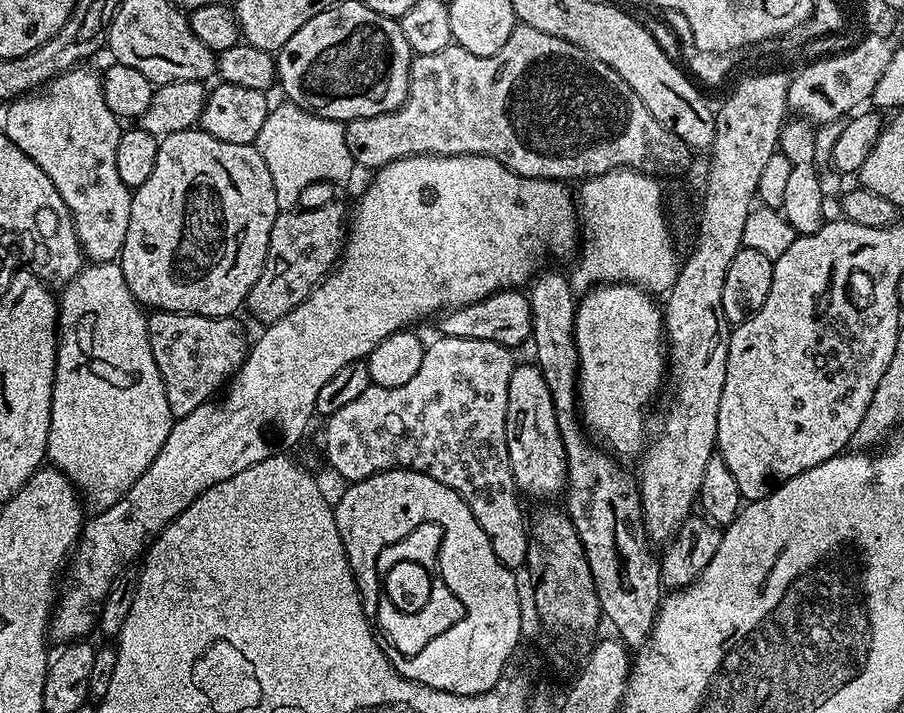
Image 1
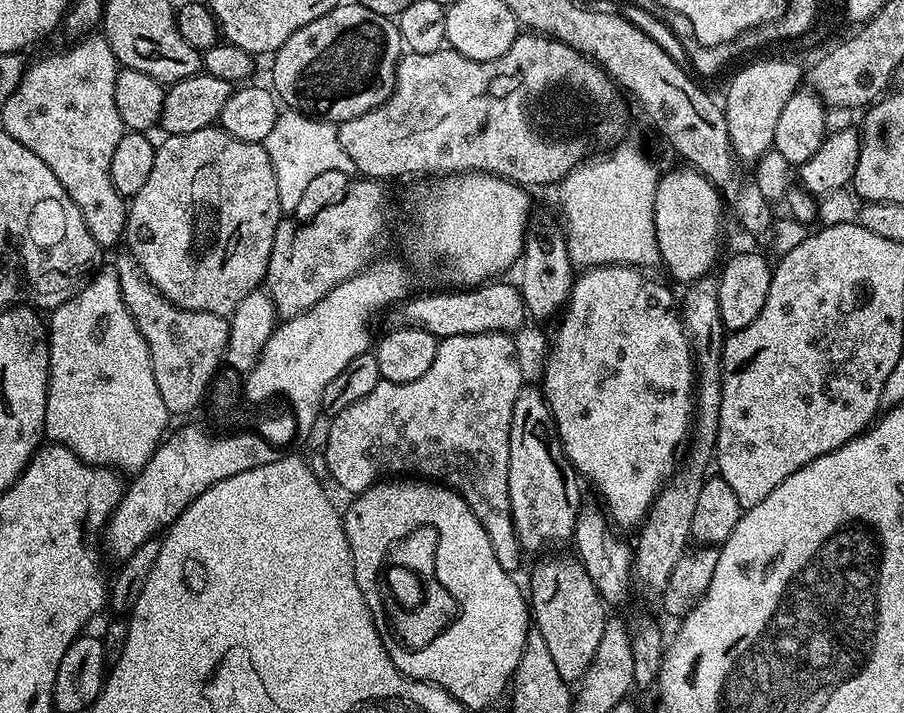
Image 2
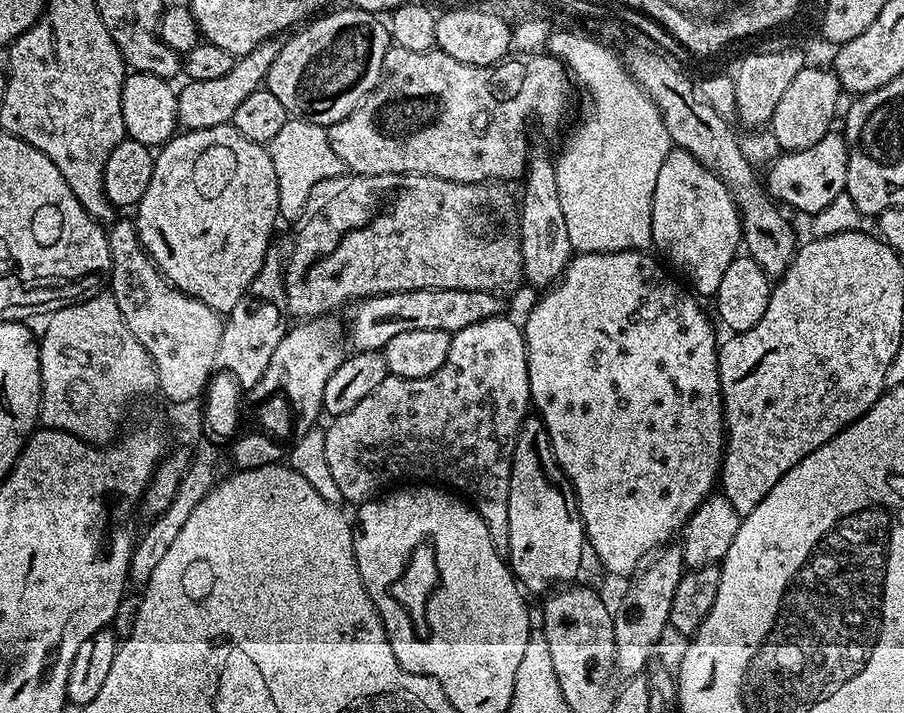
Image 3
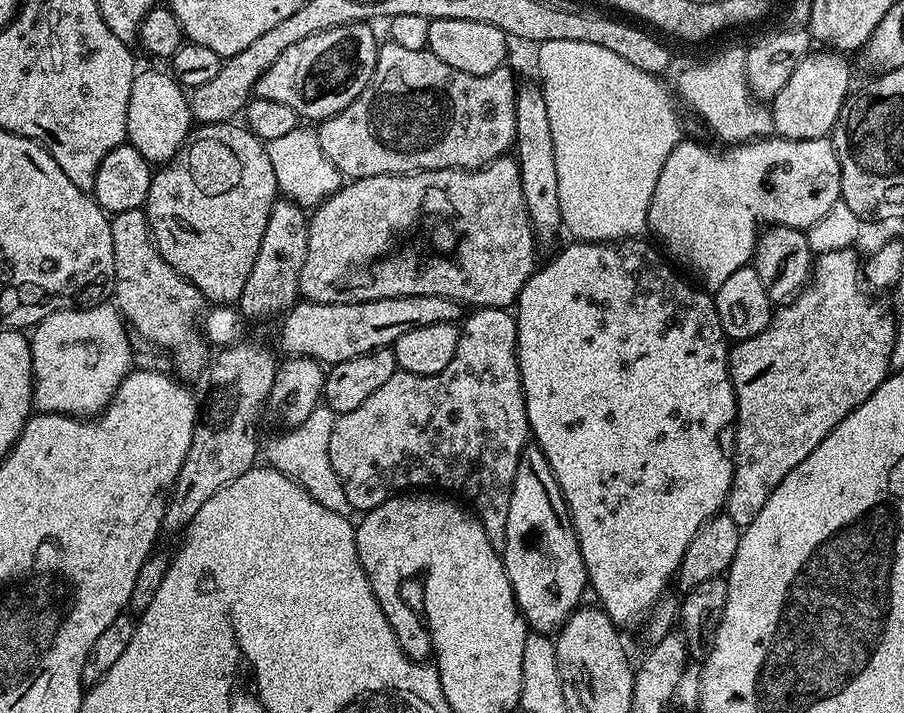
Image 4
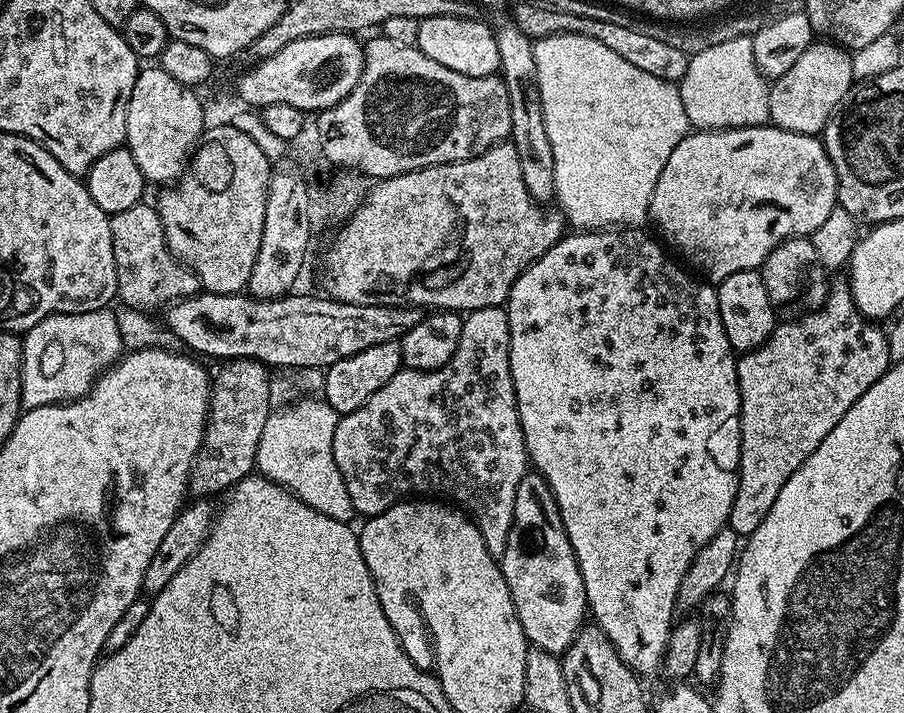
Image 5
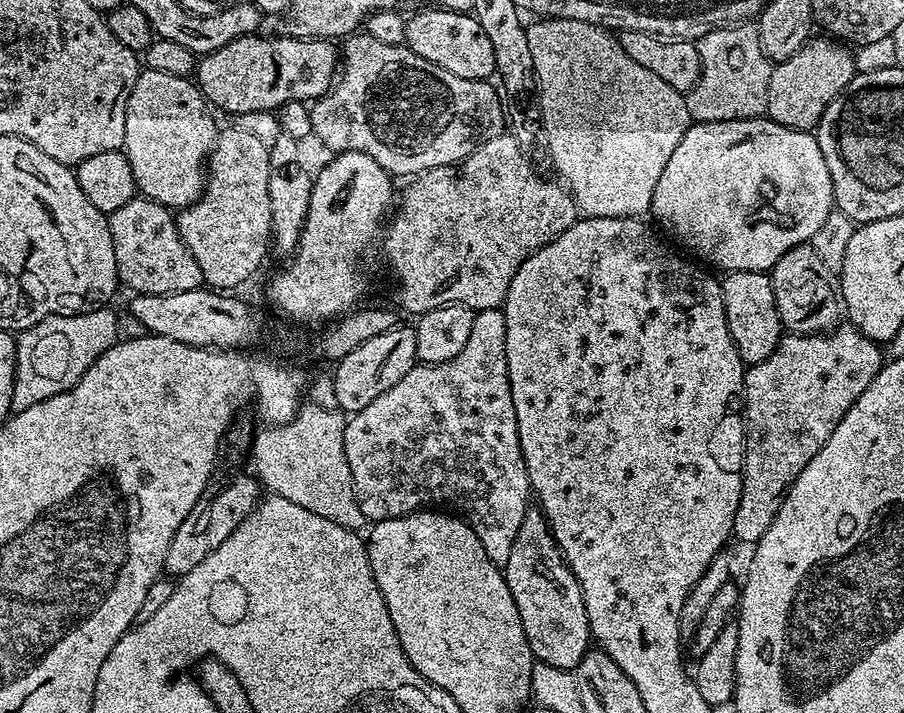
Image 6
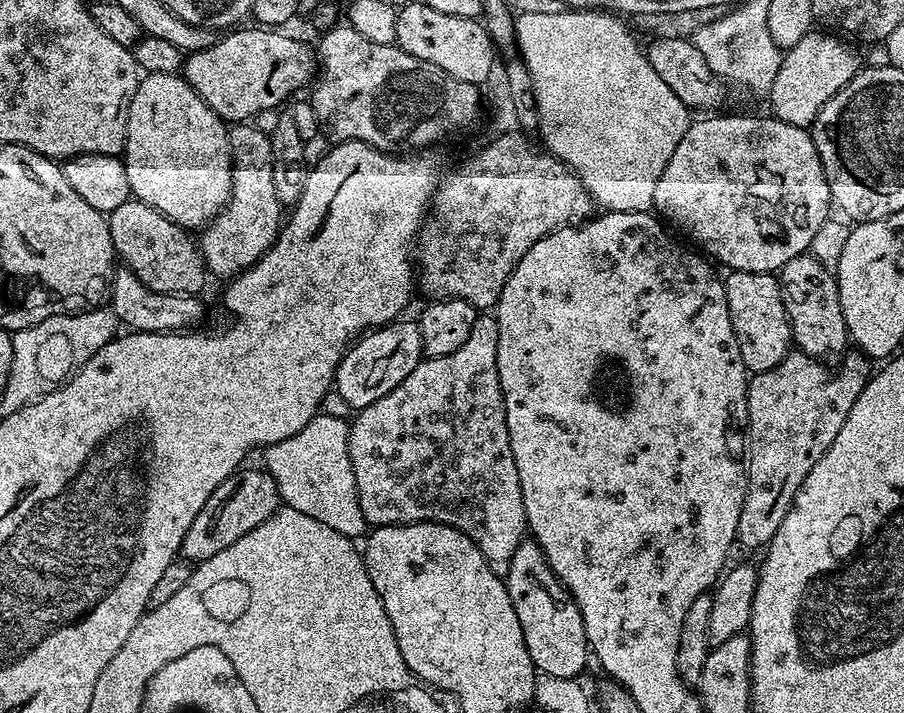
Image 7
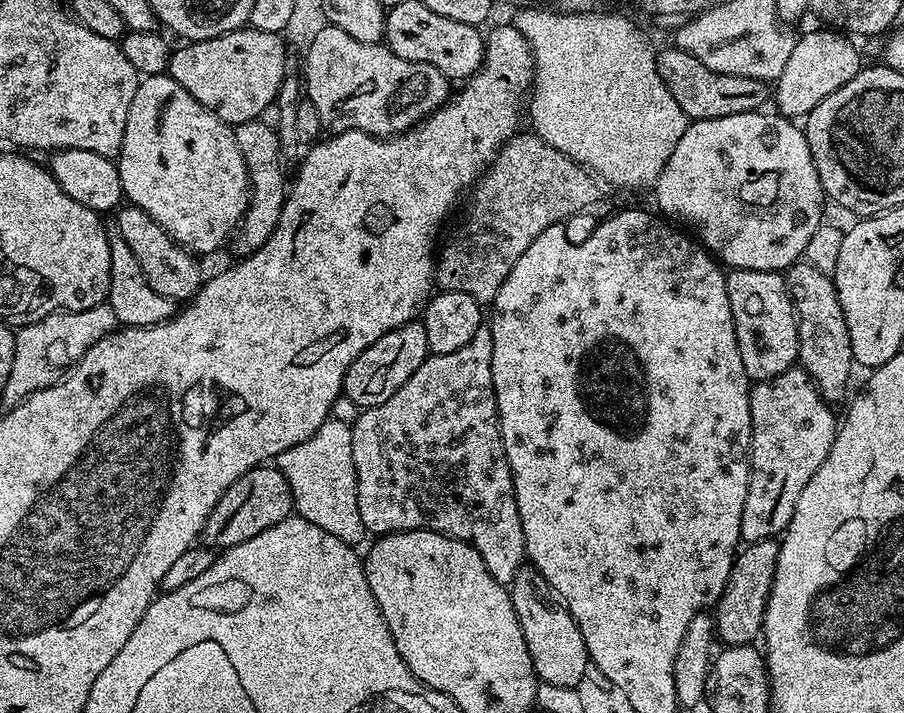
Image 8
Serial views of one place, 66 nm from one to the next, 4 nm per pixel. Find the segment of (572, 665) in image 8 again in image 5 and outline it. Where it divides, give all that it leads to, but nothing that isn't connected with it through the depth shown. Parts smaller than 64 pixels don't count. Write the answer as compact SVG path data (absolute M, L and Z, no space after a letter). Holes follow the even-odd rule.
M529 470L524 473L522 482L518 482L518 494L514 498L514 522L508 545L498 563L506 578L506 586L510 586L510 598L514 598L514 610L518 614L518 622L522 622L529 645L557 654L565 652L581 628L585 627L589 606L580 567L574 558L570 538L566 538L566 526L562 526L562 514L558 510L554 490L550 490L541 472Z

